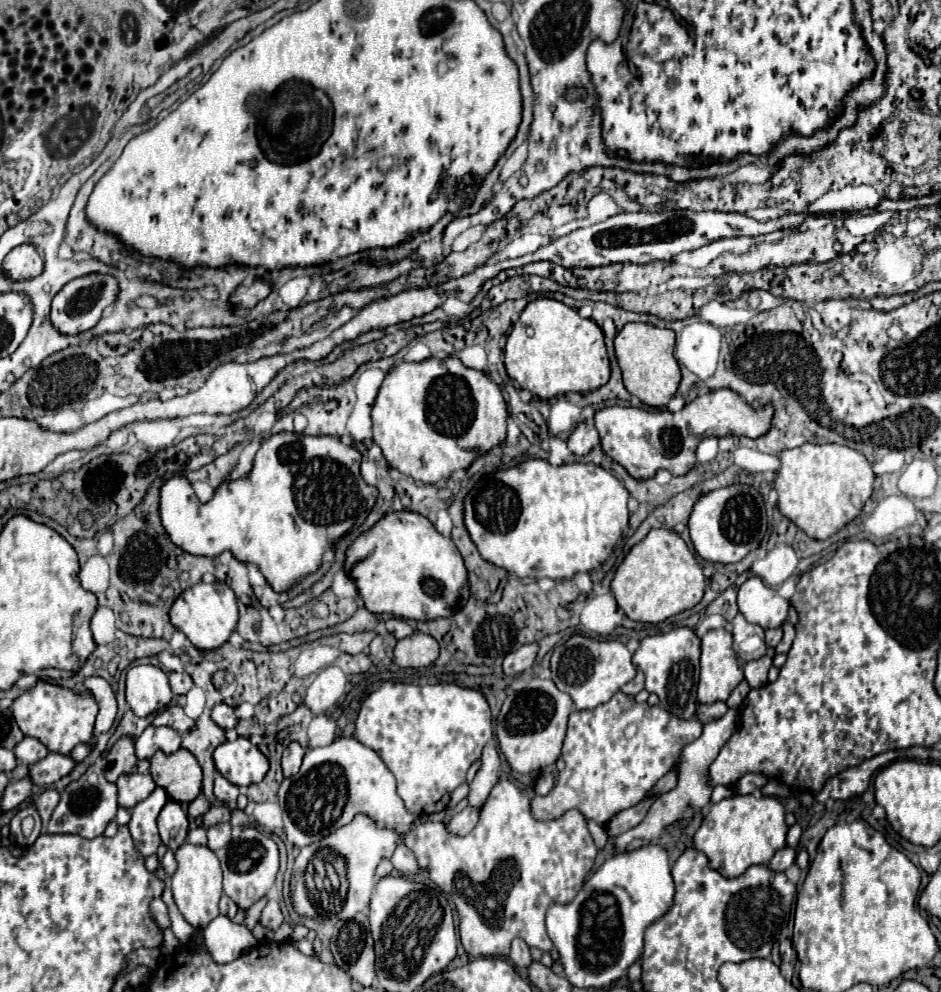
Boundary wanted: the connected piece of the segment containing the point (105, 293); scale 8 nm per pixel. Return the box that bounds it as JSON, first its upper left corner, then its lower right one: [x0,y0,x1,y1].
[50,273,120,333]

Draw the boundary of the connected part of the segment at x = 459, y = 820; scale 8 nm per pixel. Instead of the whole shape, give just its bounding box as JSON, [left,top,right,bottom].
[446,807,480,835]

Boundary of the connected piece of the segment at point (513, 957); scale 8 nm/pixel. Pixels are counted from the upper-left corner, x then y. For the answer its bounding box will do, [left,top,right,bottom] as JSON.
[510,939,532,969]

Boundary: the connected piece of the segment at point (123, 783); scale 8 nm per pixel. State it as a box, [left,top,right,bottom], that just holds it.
[116,773,156,809]

